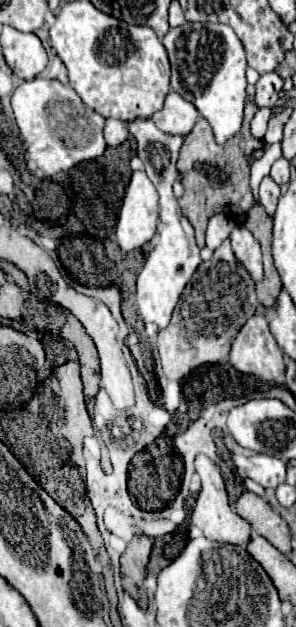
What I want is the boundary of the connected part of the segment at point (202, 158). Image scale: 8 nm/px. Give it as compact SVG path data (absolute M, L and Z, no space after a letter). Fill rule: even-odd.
M200 119L196 127L192 129L190 135L184 137L184 143L180 147L180 157L178 157L178 173L180 173L180 183L184 187L184 195L180 197L180 209L182 215L192 223L196 229L196 241L198 247L204 247L204 233L206 233L206 223L212 215L216 213L226 213L230 217L240 217L244 215L244 225L254 233L254 237L260 241L266 259L268 259L268 249L272 241L272 223L268 219L262 219L262 211L256 209L256 201L252 197L252 189L248 185L250 181L250 163L248 155L256 149L264 147L264 143L250 133L250 125L242 125L242 131L228 139L224 145L218 145L214 141L212 129L208 127L206 119Z

